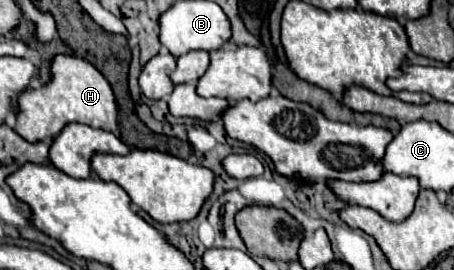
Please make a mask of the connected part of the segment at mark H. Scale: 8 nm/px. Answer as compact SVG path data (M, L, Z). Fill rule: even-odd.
M57 55L51 65L53 79L41 89L23 91L17 99L17 133L29 143L57 137L67 123L83 123L119 135L117 101L109 81L99 69L75 55Z

